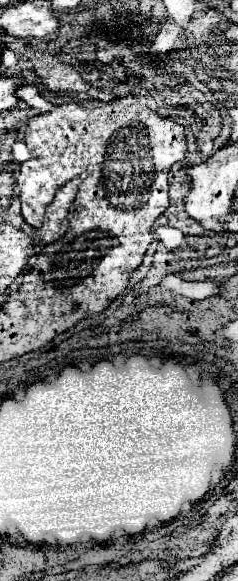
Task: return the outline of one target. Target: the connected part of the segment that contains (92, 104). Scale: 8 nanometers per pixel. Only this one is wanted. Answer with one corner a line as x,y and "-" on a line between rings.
127,93
109,103
99,99
59,103
49,113
29,117
25,143
31,151
31,161
21,163
17,173
17,193
23,219
31,227
41,227
45,205
53,201
55,191
61,185
81,175
83,171
79,169
87,169
91,157
107,153
107,141
111,141
111,153
115,153
115,157
107,157
107,165
103,165
103,197
107,197
107,201
151,201
151,185
155,185
155,189
167,189
167,173
171,165
181,161
187,151
183,125
175,125
173,121
171,141
171,119
161,117
143,105
135,93

